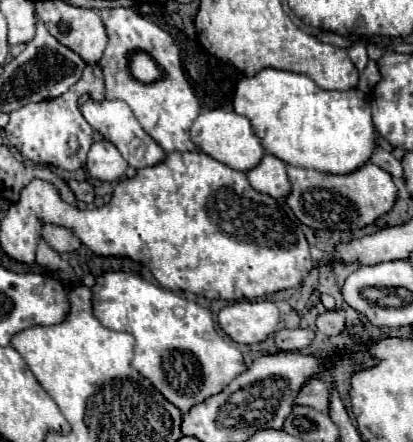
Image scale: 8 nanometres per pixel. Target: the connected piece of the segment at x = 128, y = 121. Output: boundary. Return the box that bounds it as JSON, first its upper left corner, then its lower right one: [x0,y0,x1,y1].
[80,98,166,168]

